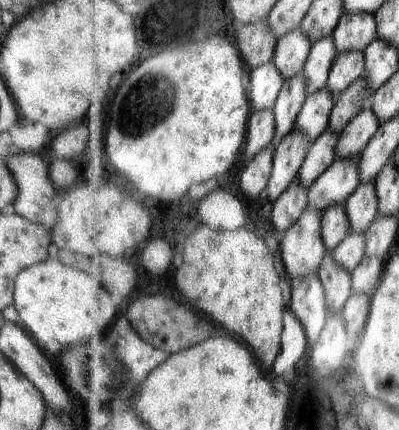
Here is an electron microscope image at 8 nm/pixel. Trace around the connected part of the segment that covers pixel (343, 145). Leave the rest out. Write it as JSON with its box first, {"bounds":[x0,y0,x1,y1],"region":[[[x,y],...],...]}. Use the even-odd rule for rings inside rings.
{"bounds":[338,107,381,158],"region":[[[366,107],[341,135],[338,142],[338,158],[362,158],[381,124],[374,109]]]}

